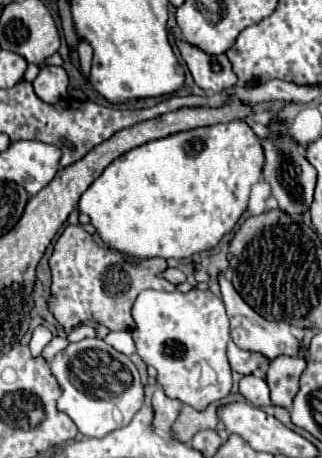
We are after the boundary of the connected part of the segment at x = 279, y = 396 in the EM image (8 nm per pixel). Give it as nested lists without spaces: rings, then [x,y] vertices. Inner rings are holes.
[[[300,349],[298,357],[278,357],[268,363],[266,381],[272,395],[272,405],[276,407],[292,407],[296,393],[300,391],[300,375],[306,369],[304,349]]]

